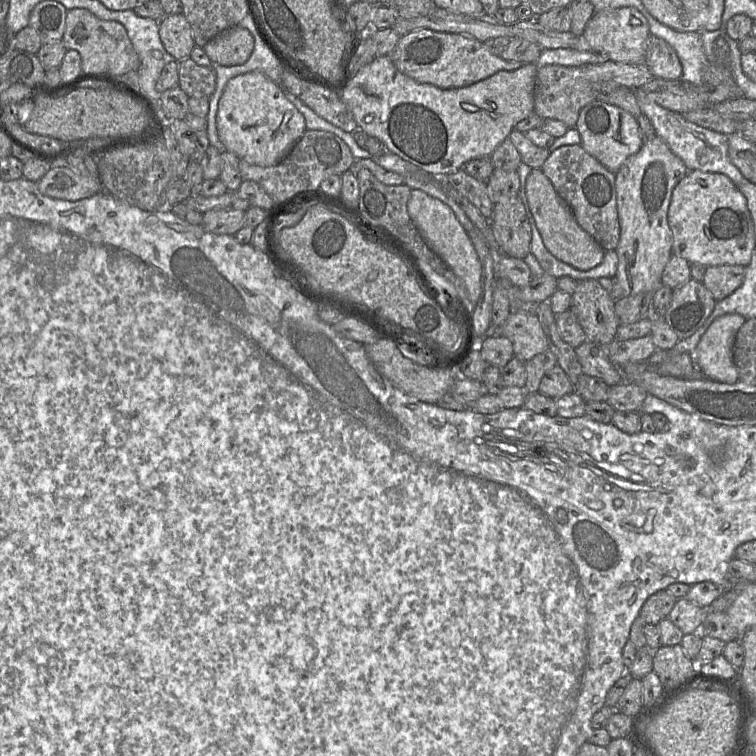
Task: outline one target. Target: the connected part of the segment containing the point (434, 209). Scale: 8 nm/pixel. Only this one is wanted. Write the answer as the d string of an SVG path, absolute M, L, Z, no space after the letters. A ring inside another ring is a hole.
M412 189L407 210L425 243L459 277L470 301L476 305L482 293L482 265L468 233L452 209L426 192Z

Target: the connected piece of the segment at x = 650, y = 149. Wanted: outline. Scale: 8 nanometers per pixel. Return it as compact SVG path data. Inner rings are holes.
M658 136L645 141L641 149L627 158L615 174L617 212L620 239L616 247L618 256L615 278L623 290L623 296L653 293L661 287L662 272L672 255L672 233L668 224L668 209L673 189L689 170L684 162L669 149Z

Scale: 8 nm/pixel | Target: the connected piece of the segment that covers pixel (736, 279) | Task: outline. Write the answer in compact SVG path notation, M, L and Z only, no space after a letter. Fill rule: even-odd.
M719 265L706 267L702 284L715 301L724 299L743 283L745 266Z

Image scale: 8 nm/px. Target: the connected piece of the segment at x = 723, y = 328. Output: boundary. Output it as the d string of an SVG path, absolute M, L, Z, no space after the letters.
M736 313L717 317L702 335L694 359L702 377L733 384L739 380L733 361L733 344L746 319Z

